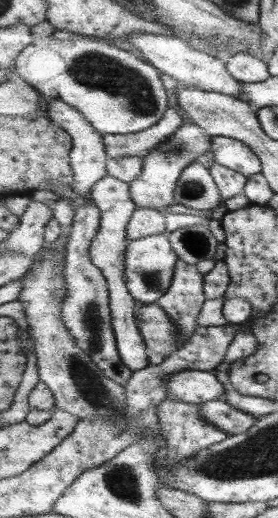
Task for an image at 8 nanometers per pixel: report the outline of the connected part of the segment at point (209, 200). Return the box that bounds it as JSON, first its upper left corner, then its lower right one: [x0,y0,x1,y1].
[176,162,224,211]

